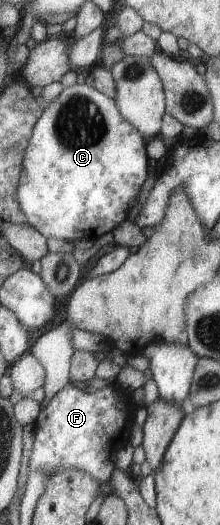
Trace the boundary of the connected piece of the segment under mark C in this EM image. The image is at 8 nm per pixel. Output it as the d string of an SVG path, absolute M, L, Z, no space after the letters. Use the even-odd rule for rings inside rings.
M75 84L65 88L58 98L54 99L51 103L46 103L46 107L46 112L36 125L34 136L28 147L26 164L19 188L21 205L24 212L29 216L28 223L33 224L48 238L58 237L67 241L93 239L95 241L98 237L101 237L101 235L108 231L112 231L122 221L125 221L125 217L129 213L129 207L132 207L131 203L136 201L137 193L139 193L139 189L141 189L141 185L143 185L143 181L147 177L147 165L149 165L147 151L145 151L145 139L143 139L142 133L122 116L115 98L107 97L106 94L101 93L97 88L92 88L87 86L87 84Z

